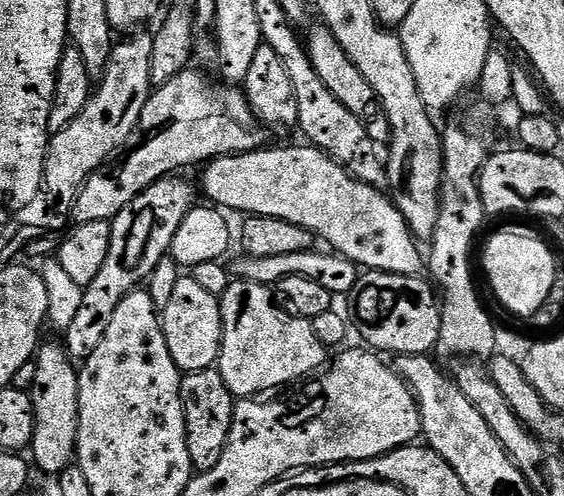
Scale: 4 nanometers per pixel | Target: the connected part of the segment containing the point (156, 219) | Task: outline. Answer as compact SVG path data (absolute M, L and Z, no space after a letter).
M184 177L160 179L150 185L150 189L134 197L131 205L111 220L110 253L106 253L106 261L102 264L98 277L94 277L94 281L90 281L90 285L84 288L82 306L78 309L74 322L62 335L63 346L68 348L73 360L83 361L90 357L90 353L94 353L94 348L102 341L102 337L106 337L106 328L114 318L122 297L147 281L158 264L171 252L178 225L182 225L182 221L198 203L197 188L192 188L186 180L180 178Z

